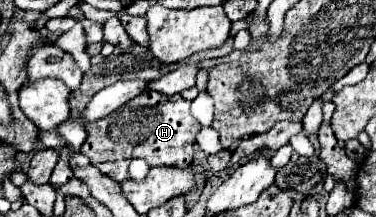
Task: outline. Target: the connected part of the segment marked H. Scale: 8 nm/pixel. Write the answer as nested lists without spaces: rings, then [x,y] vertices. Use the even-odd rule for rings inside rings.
[[[151,91],[151,93],[135,97],[135,101],[129,101],[127,105],[123,105],[123,109],[117,109],[115,113],[87,125],[87,139],[81,147],[81,153],[85,153],[101,173],[105,173],[107,177],[115,181],[129,179],[129,163],[133,159],[145,159],[149,167],[187,169],[193,161],[193,143],[195,143],[195,135],[199,133],[199,129],[201,129],[201,123],[193,119],[189,111],[189,101],[185,101],[181,95],[169,97],[169,95]]]

